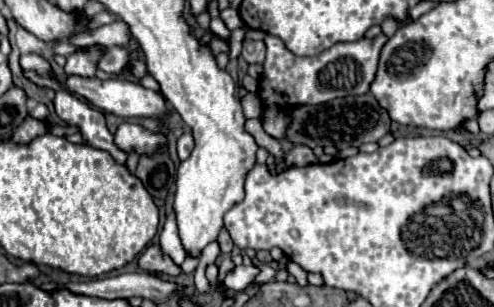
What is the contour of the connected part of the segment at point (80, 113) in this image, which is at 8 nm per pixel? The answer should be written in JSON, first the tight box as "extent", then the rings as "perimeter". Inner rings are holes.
{"extent":[55,97,129,163],"perimeter":[[[55,97],[55,111],[57,115],[69,123],[81,129],[81,135],[87,139],[87,143],[95,149],[107,151],[111,153],[111,157],[117,163],[127,163],[129,153],[125,153],[123,149],[119,149],[115,145],[115,137],[107,131],[105,127],[105,117],[103,113],[99,113],[97,109],[91,111],[91,107],[81,101],[79,97]]]}

